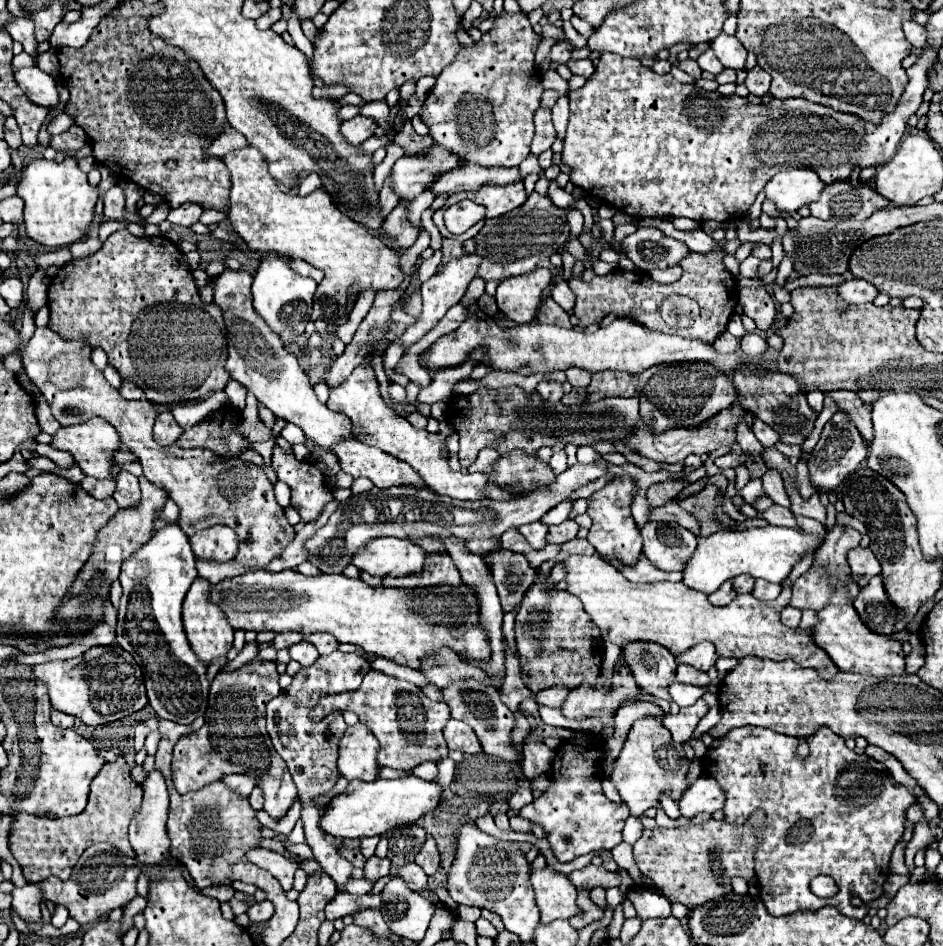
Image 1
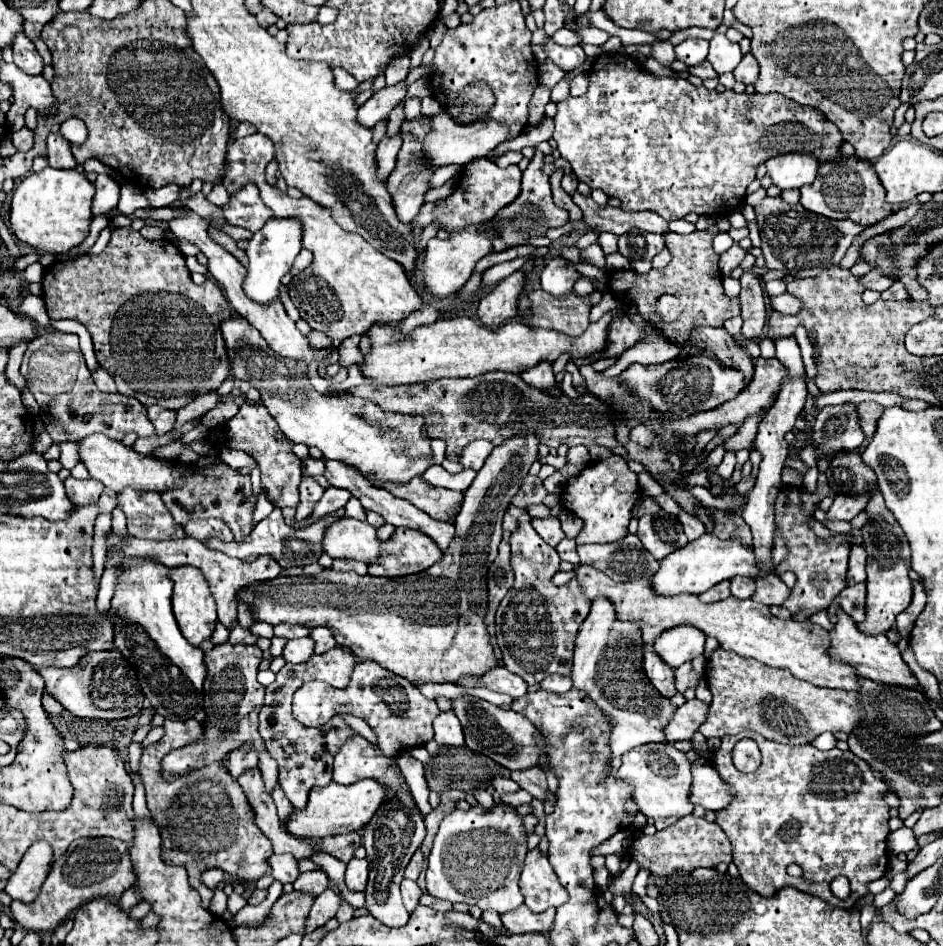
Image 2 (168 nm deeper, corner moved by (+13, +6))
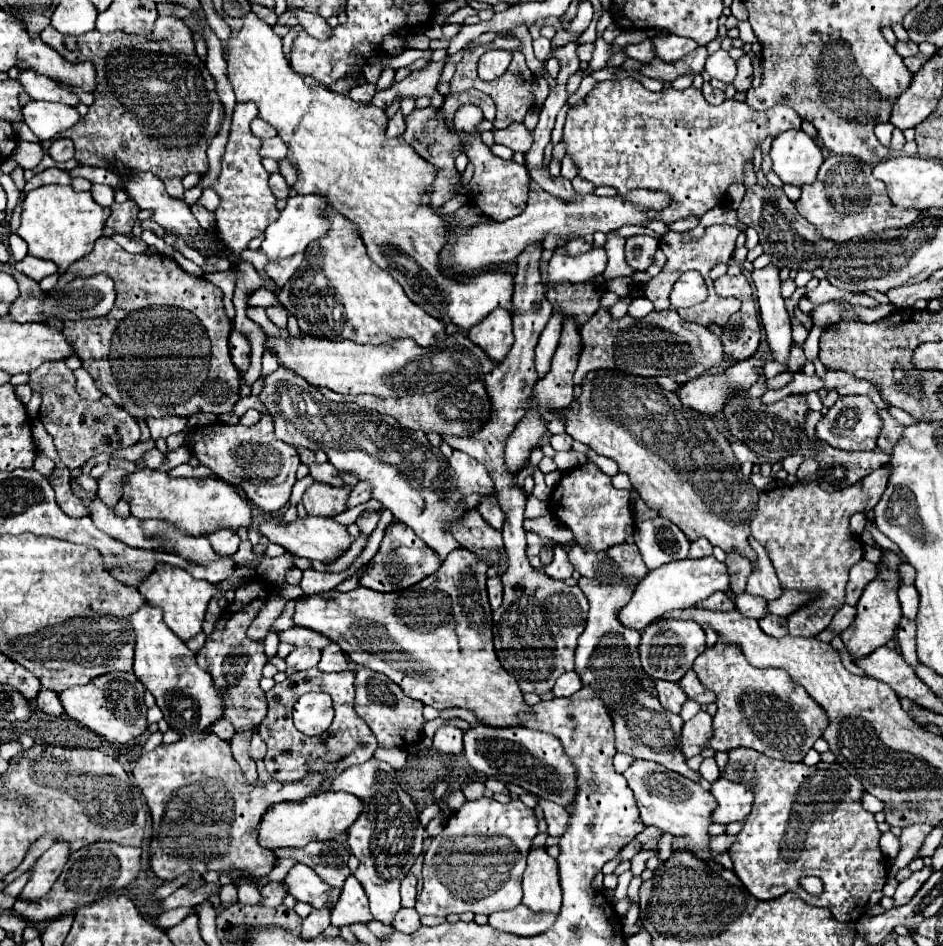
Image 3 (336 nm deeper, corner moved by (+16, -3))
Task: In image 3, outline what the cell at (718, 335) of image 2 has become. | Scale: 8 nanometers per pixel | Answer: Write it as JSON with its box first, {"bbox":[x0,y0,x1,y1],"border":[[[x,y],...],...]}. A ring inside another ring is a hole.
{"bbox":[574,309,724,385],"border":[[[600,309],[584,327],[580,329],[584,347],[574,373],[574,383],[580,385],[584,375],[596,369],[614,369],[640,377],[672,377],[676,383],[686,383],[710,371],[710,367],[724,361],[724,351],[720,337],[708,331],[704,325],[680,321],[674,309],[652,311],[644,319],[634,319],[630,315],[622,319],[612,319],[608,309]]]}

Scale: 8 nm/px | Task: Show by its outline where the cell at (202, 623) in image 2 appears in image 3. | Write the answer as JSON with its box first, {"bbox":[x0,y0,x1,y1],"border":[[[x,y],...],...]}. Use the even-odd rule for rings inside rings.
{"bbox":[140,567,218,641],"border":[[[156,567],[156,571],[152,571],[152,575],[148,575],[148,579],[144,579],[144,583],[140,583],[140,593],[146,597],[146,601],[150,605],[160,607],[162,613],[164,613],[164,623],[182,641],[188,641],[196,633],[202,631],[208,601],[210,601],[212,595],[218,593],[218,589],[214,585],[210,585],[208,581],[194,579],[182,567]]]}

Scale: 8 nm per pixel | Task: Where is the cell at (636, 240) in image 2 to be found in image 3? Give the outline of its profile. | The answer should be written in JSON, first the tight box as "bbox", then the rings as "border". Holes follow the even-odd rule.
{"bbox":[626,235,658,271],"border":[[[646,235],[626,239],[626,263],[636,271],[646,271],[654,263],[658,241]]]}

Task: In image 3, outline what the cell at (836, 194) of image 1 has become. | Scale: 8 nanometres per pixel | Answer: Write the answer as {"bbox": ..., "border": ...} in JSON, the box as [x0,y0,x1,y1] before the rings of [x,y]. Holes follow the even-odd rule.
{"bbox":[796,155,922,243],"border":[[[828,155],[818,171],[818,179],[812,185],[802,187],[796,209],[824,239],[834,243],[864,237],[868,233],[880,233],[884,229],[908,227],[922,215],[920,209],[892,205],[884,183],[872,175],[872,165],[866,165],[852,155]]]}

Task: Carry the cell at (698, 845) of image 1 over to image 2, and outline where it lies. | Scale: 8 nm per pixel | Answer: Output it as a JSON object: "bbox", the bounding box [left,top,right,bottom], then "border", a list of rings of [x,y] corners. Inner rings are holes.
{"bbox":[629,816,731,878],"border":[[[685,816],[679,822],[655,832],[653,836],[641,834],[637,836],[629,846],[631,858],[639,864],[641,870],[647,870],[649,874],[657,878],[669,878],[673,874],[691,874],[695,868],[715,868],[717,864],[731,862],[731,842],[725,836],[723,828],[719,828],[715,822],[707,822],[705,818]]]}

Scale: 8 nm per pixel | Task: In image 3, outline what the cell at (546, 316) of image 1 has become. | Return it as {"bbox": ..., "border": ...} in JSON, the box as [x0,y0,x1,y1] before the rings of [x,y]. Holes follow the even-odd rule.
{"bbox":[546,281,604,325],"border":[[[592,281],[584,283],[546,283],[548,285],[548,301],[552,307],[560,307],[564,311],[564,317],[574,317],[578,325],[586,323],[598,309],[600,309],[600,299],[604,297],[602,287],[594,287]]]}

